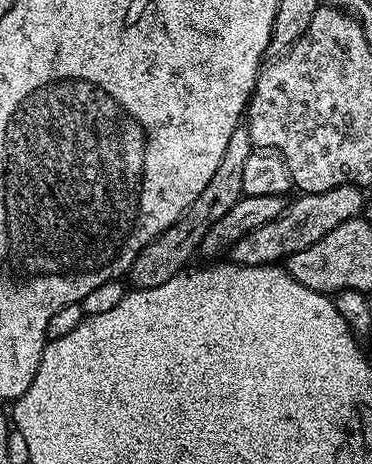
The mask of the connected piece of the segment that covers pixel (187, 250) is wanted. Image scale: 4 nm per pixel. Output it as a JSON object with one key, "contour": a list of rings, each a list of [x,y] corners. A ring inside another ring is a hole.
{"contour":[[[238,126],[235,134],[231,134],[227,142],[227,150],[223,154],[223,159],[219,161],[211,182],[203,186],[203,194],[199,194],[199,198],[195,198],[192,206],[171,226],[167,226],[163,234],[156,236],[135,258],[131,269],[134,289],[163,286],[163,282],[168,282],[190,267],[189,259],[196,254],[197,248],[199,252],[204,245],[207,230],[211,230],[211,226],[215,226],[215,222],[219,222],[219,218],[223,218],[223,214],[227,214],[227,210],[231,210],[231,206],[235,206],[235,202],[241,200],[243,165],[247,163],[247,158],[251,158],[253,151],[255,149],[249,137],[248,127]]]}

